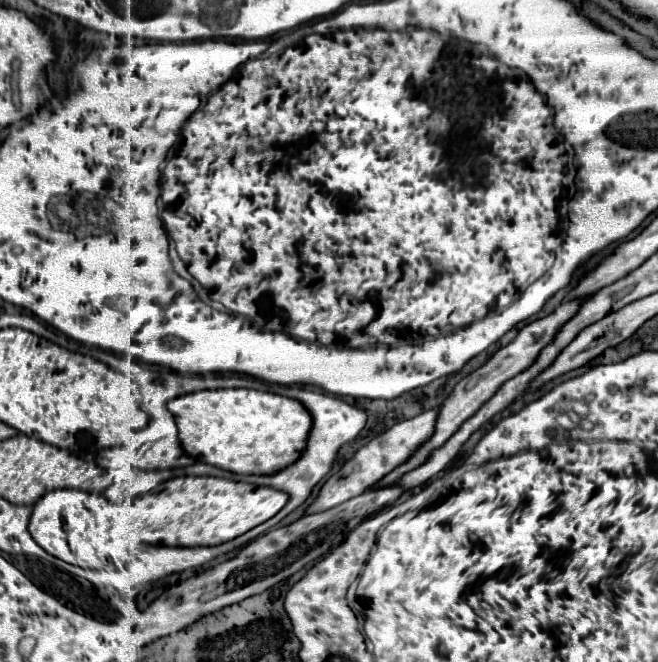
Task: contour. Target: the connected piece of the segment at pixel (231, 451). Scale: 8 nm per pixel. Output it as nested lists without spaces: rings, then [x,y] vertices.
[[[246,388],[204,390],[178,396],[172,402],[168,402],[168,410],[176,418],[180,430],[180,444],[186,450],[186,454],[190,454],[198,462],[206,462],[236,474],[274,474],[284,470],[302,456],[312,430],[312,416],[302,402],[272,392]]]

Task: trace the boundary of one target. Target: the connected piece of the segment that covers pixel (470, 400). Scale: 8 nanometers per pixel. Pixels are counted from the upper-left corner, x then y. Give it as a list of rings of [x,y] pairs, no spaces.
[[[574,298],[574,300],[562,302],[562,304],[560,304],[552,314],[548,314],[546,318],[540,318],[540,320],[536,320],[536,322],[526,324],[526,326],[518,332],[518,336],[516,336],[514,342],[510,342],[508,346],[500,348],[484,366],[480,366],[476,372],[472,372],[470,376],[466,376],[464,380],[460,380],[460,382],[456,384],[454,392],[444,400],[444,404],[442,404],[442,408],[440,408],[438,426],[436,426],[434,438],[430,438],[430,446],[426,446],[426,450],[418,452],[410,462],[406,462],[406,466],[402,466],[402,470],[396,470],[394,474],[388,474],[386,478],[382,478],[382,482],[380,482],[378,486],[374,486],[374,488],[380,488],[380,486],[384,486],[384,484],[390,484],[390,482],[394,482],[398,476],[402,476],[404,472],[420,466],[420,464],[428,458],[428,454],[430,454],[432,450],[440,448],[440,446],[460,428],[460,424],[462,424],[464,420],[468,420],[470,416],[474,416],[474,414],[480,410],[480,406],[486,404],[486,402],[498,392],[498,388],[500,388],[504,382],[508,382],[510,378],[514,378],[516,374],[520,374],[522,370],[526,370],[528,366],[534,364],[536,358],[540,356],[540,352],[554,340],[554,336],[560,332],[560,328],[562,328],[568,320],[574,318],[574,314],[580,310],[580,306],[582,306],[586,300],[588,300],[588,298]]]

